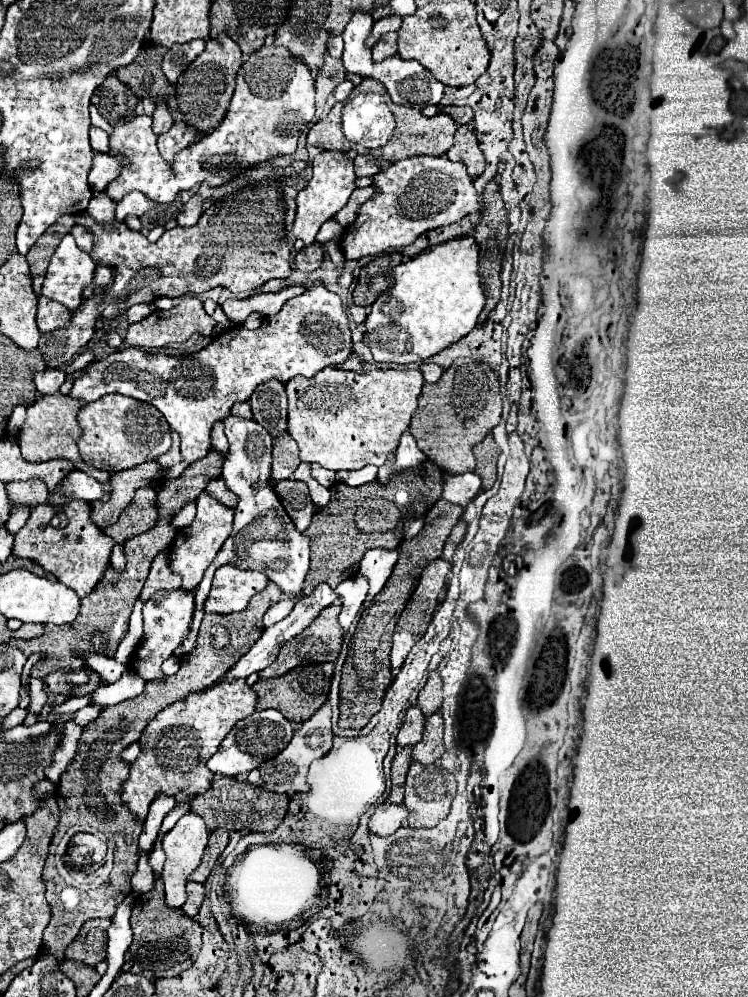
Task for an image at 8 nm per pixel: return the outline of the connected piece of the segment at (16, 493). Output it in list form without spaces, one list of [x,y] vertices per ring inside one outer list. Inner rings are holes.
[[[38,478],[26,480],[26,482],[10,482],[6,484],[6,492],[12,508],[18,508],[18,506],[36,508],[38,504],[48,504],[48,488]]]

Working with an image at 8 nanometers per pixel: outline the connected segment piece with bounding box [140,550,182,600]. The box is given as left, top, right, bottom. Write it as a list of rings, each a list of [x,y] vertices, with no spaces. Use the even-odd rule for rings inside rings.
[[[162,550],[150,568],[150,574],[146,578],[146,584],[142,588],[142,600],[148,600],[156,590],[170,590],[170,588],[180,588],[182,578],[170,568],[170,550]]]

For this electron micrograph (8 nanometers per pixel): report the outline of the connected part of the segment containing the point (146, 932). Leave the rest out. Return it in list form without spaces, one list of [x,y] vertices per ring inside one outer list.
[[[156,880],[154,890],[136,896],[134,908],[132,908],[132,918],[130,926],[134,932],[134,940],[128,948],[130,960],[132,960],[132,970],[134,974],[140,974],[148,980],[158,980],[158,978],[172,978],[178,976],[180,972],[188,970],[198,952],[200,952],[200,934],[202,928],[198,926],[196,920],[186,918],[184,914],[176,912],[174,908],[164,908],[164,888],[162,882]]]

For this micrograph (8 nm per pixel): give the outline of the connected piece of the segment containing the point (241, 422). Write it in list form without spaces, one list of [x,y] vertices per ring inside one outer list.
[[[232,414],[224,420],[224,424],[230,442],[230,454],[222,466],[222,480],[226,488],[238,496],[238,506],[234,510],[232,534],[226,538],[226,542],[222,544],[220,552],[216,554],[214,562],[208,566],[202,582],[196,588],[194,612],[204,612],[204,600],[208,598],[216,568],[224,564],[238,564],[240,568],[262,570],[284,594],[282,600],[272,604],[266,611],[263,624],[267,628],[284,620],[292,612],[292,608],[304,598],[302,586],[310,562],[310,538],[296,530],[290,516],[284,512],[282,504],[278,504],[274,486],[268,482],[270,450],[272,450],[272,436],[268,434],[268,430],[260,426],[256,420],[238,418]]]

